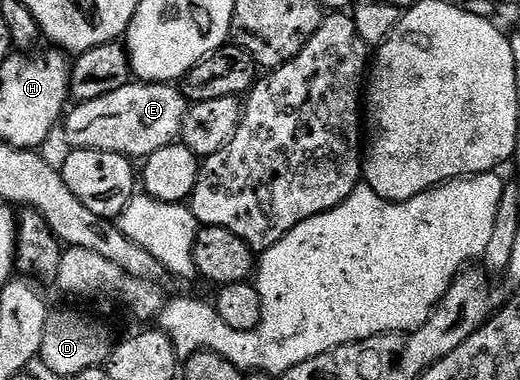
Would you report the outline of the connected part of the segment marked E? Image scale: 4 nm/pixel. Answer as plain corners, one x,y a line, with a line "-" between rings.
131,82
107,96
75,105
65,119
66,138
75,149
112,151
142,160
179,139
189,107
181,89
175,85

